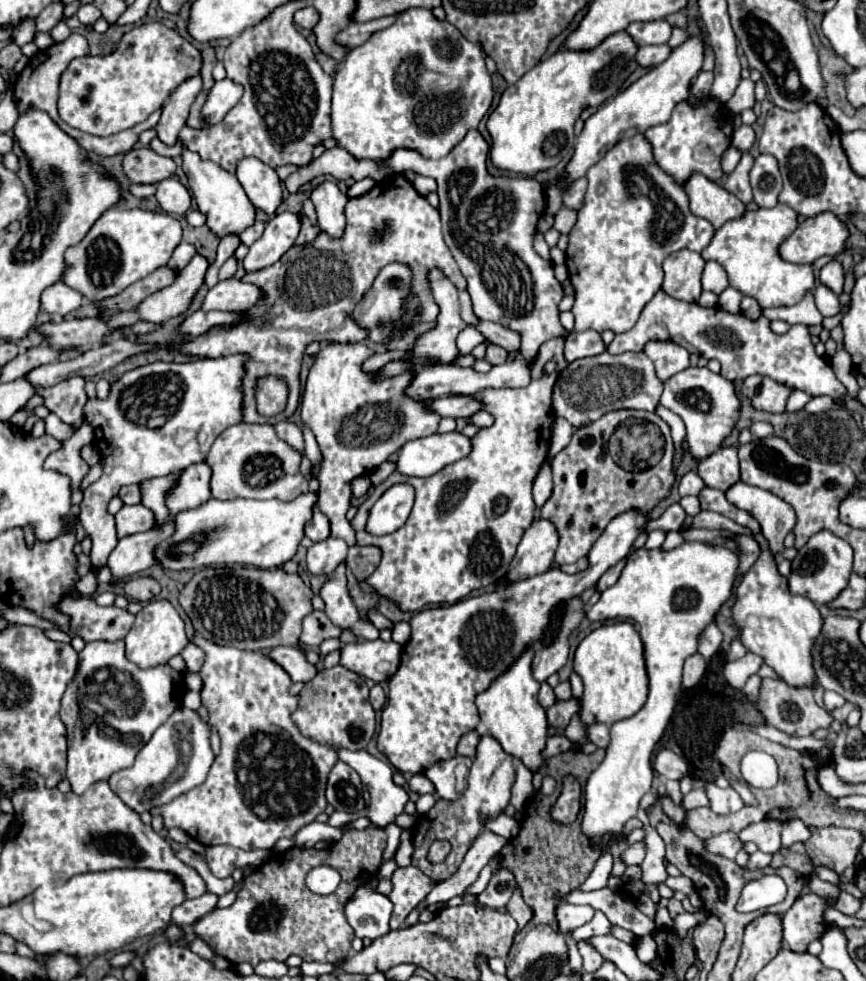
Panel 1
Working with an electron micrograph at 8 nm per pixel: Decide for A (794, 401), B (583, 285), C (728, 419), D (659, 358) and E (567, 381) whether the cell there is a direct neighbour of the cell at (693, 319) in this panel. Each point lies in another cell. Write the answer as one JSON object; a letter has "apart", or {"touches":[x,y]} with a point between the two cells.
{"A":{"touches":[802,391]},"B":{"touches":[640,313]},"C":{"touches":[725,378]},"D":{"touches":[667,339]},"E":{"touches":[623,352]}}

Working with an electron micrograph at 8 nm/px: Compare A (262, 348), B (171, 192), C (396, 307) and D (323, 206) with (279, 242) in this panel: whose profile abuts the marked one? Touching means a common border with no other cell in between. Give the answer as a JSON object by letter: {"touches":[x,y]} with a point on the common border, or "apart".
{"A":{"touches":[274,263]},"B":"apart","C":"apart","D":"apart"}

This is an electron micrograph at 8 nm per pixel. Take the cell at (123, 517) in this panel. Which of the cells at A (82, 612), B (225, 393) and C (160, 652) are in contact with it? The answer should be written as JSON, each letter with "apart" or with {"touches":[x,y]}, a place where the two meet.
{"A":"apart","B":{"touches":[115,527]},"C":"apart"}

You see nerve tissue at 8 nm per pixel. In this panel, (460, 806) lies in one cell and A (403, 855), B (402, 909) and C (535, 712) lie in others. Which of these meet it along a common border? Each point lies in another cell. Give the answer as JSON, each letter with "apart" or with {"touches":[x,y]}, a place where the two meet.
{"A":{"touches":[412,846]},"B":{"touches":[424,873]},"C":{"touches":[500,743]}}

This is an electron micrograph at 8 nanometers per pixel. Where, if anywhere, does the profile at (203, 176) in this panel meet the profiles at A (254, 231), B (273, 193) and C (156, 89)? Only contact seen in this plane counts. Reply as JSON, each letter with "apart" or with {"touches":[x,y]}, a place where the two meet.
{"A":{"touches":[248,226]},"B":{"touches":[245,193]},"C":"apart"}

